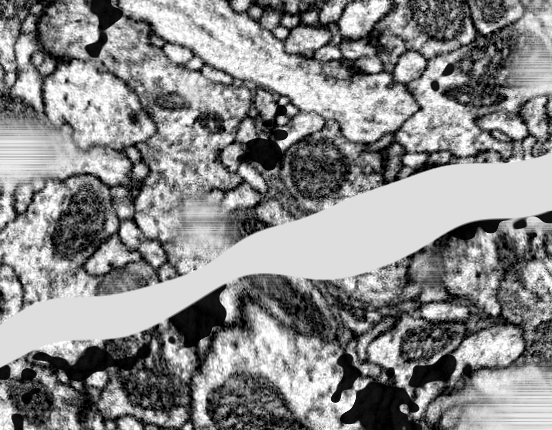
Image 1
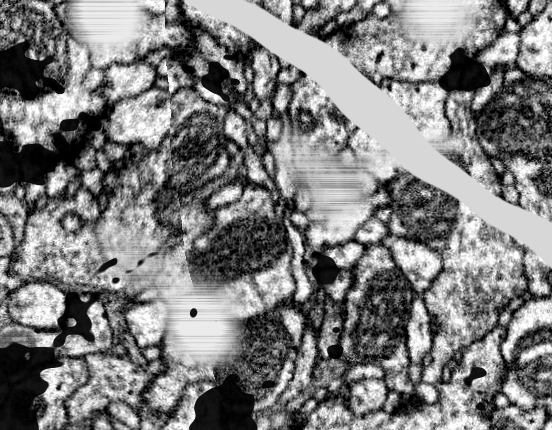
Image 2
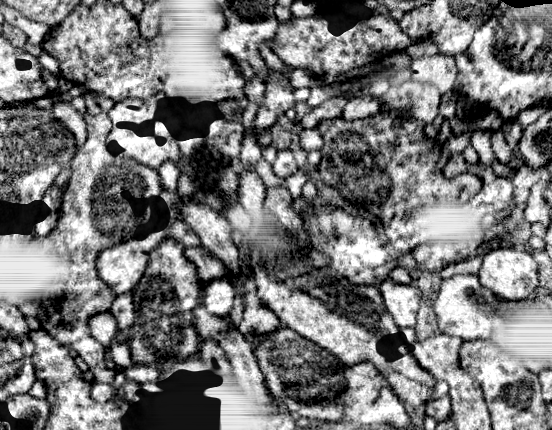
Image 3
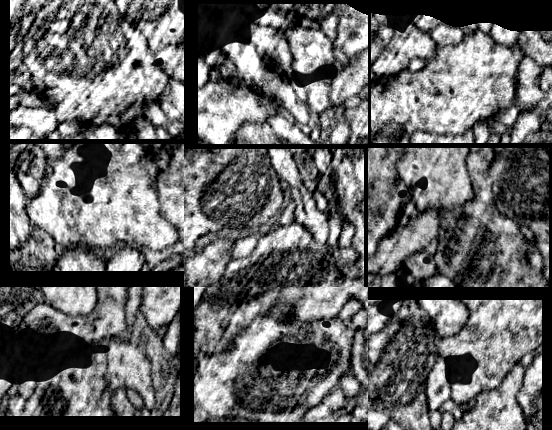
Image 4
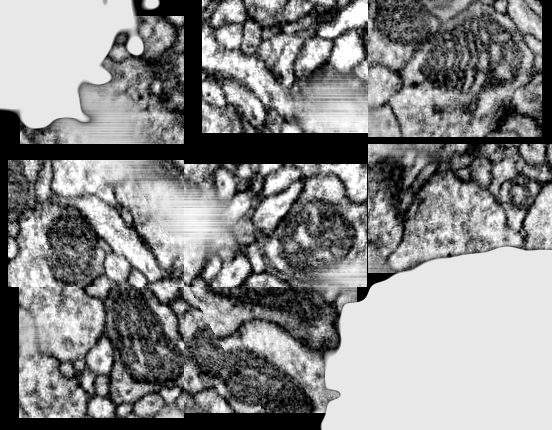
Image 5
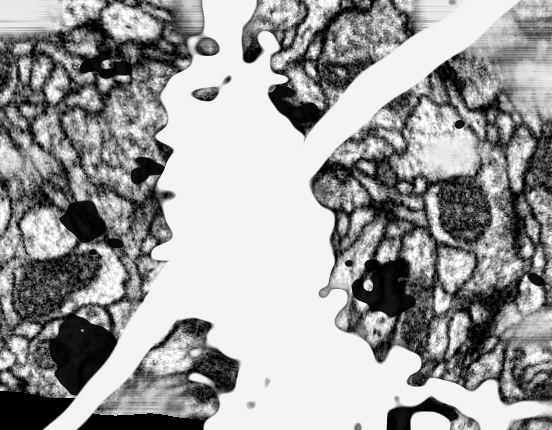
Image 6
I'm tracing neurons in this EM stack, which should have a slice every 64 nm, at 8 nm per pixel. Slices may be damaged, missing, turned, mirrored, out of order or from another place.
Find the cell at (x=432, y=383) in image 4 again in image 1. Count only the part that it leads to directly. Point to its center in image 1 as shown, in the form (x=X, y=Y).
(x=96, y=379)

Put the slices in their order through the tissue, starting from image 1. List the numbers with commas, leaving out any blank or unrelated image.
1, 5, 4, 2, 3, 6

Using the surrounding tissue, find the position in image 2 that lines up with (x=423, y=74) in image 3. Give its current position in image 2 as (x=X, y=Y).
(x=137, y=83)

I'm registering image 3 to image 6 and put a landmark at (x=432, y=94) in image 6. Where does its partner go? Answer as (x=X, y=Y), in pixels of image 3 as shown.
(x=150, y=86)

